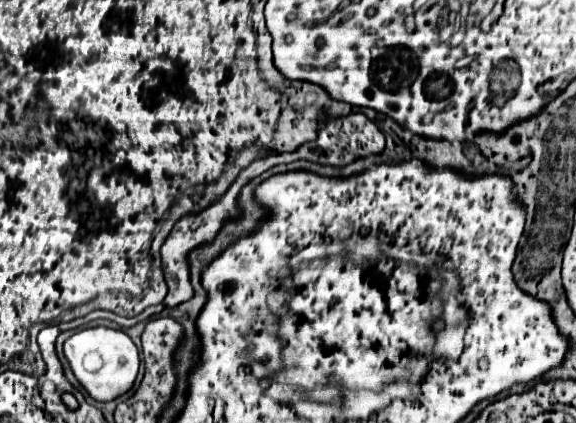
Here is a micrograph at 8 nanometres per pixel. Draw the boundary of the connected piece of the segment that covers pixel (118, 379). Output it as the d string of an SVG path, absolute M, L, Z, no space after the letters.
M89 327L77 331L65 341L65 357L69 359L79 383L95 401L113 401L127 393L133 387L139 371L139 353L135 343L127 333L109 327Z

